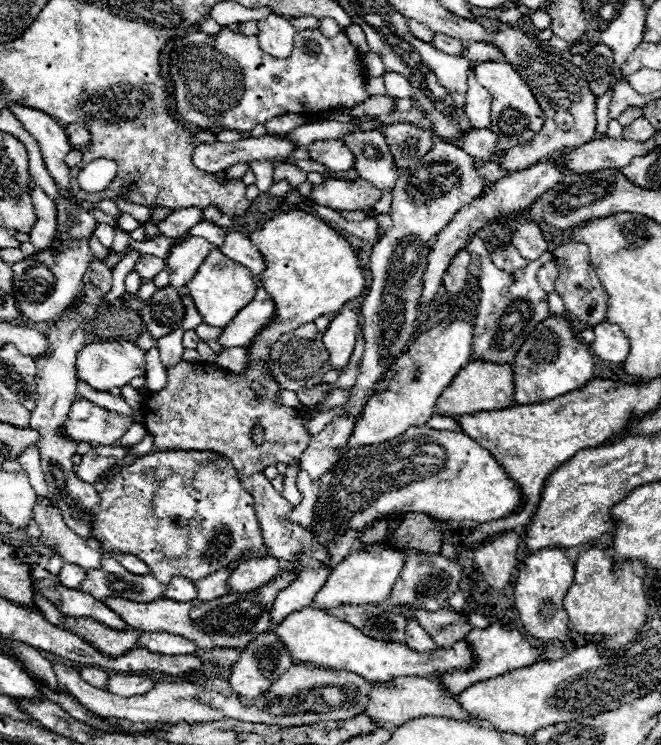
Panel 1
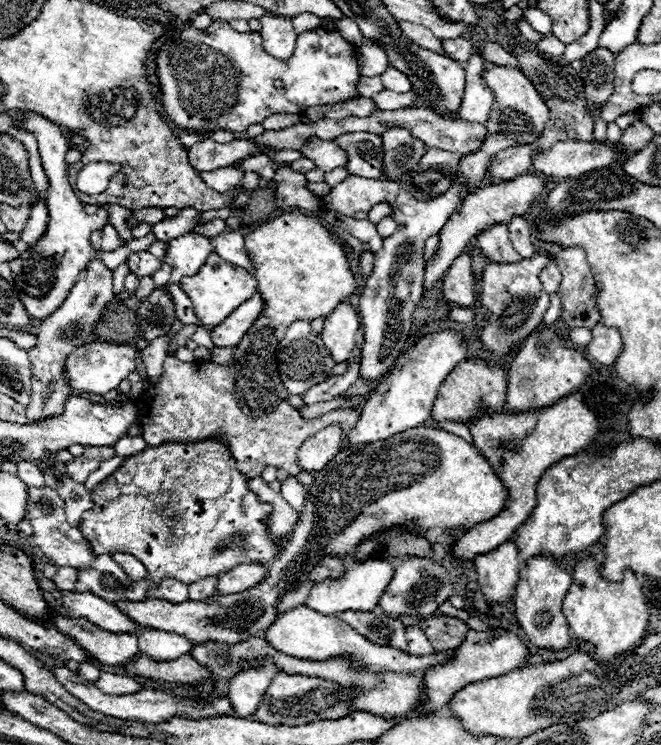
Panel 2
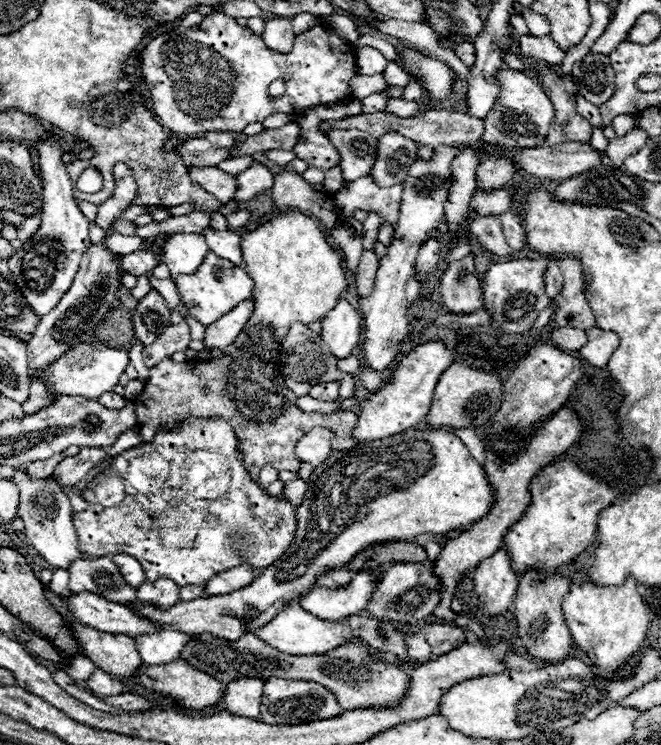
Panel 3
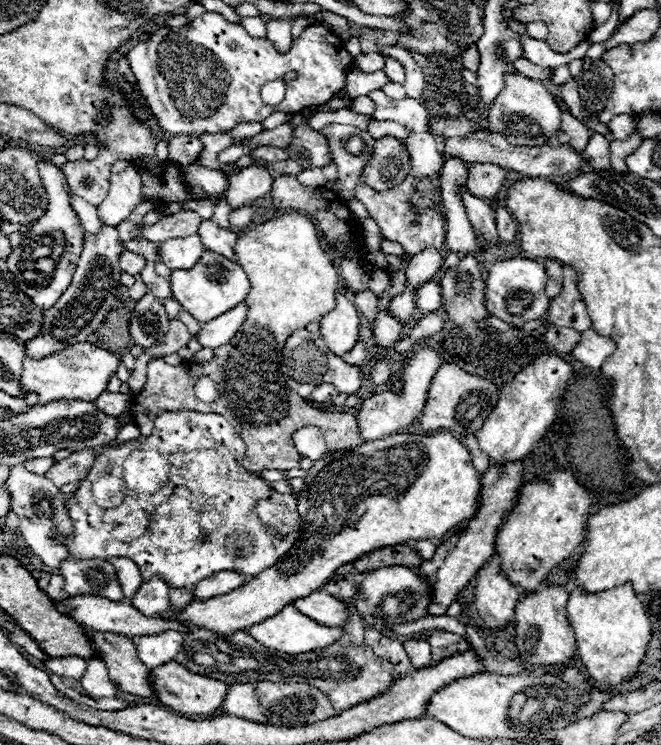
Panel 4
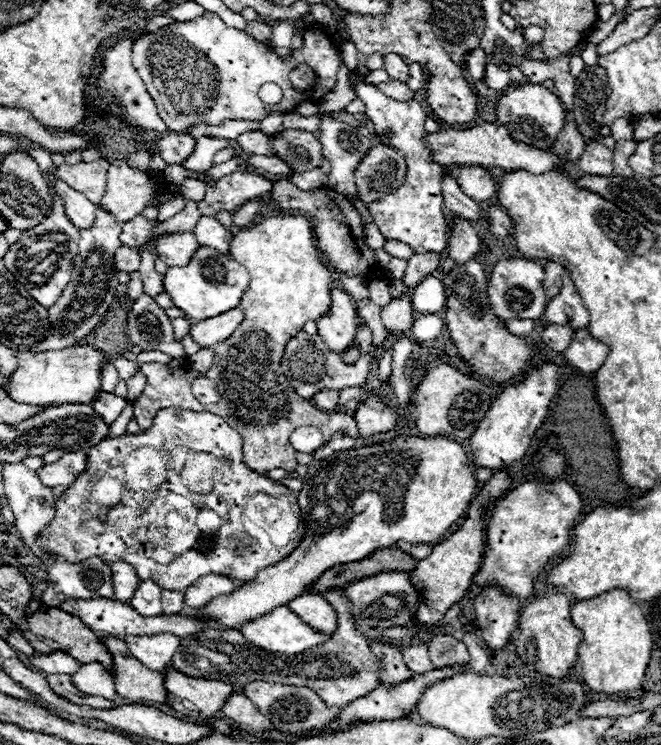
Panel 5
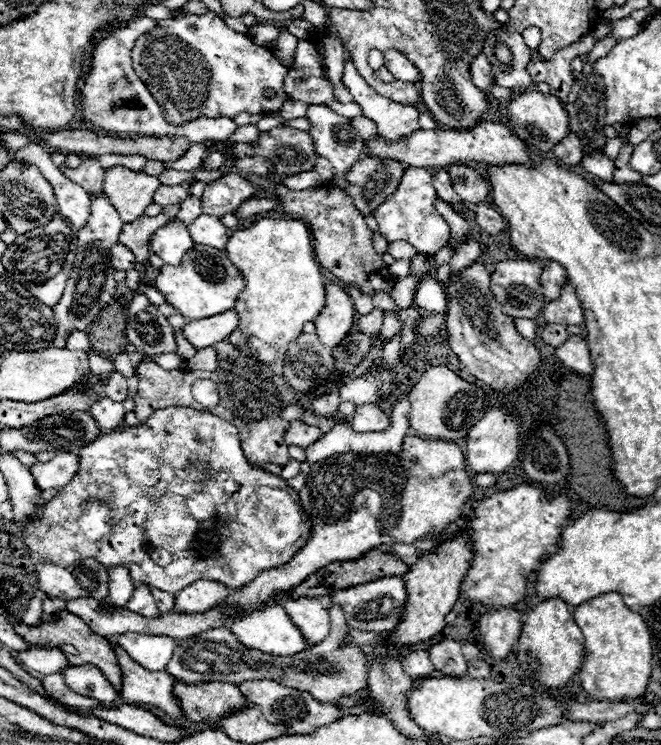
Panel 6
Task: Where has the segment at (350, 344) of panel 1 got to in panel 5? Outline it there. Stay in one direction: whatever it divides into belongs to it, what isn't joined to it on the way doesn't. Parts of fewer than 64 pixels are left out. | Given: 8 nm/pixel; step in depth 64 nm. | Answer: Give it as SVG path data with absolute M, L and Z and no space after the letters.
M332 288L330 296L332 296L332 304L328 314L316 320L318 334L330 350L344 352L354 342L360 318L350 294L346 294L340 288Z

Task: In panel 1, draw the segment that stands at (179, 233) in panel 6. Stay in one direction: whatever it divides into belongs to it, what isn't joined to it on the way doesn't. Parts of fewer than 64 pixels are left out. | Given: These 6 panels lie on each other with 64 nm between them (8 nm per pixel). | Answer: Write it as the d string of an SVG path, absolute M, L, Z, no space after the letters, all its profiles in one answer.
M196 236L178 240L172 246L168 258L164 260L166 266L170 268L170 286L174 288L186 286L186 282L198 272L198 268L214 248L216 248L214 244Z

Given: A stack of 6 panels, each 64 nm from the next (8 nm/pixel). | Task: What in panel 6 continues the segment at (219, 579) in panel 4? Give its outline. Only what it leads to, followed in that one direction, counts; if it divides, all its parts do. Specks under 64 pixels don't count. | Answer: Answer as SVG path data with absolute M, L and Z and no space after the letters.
M198 580L192 586L186 586L186 590L180 590L174 594L176 604L174 612L178 614L202 614L218 604L224 602L228 596L228 588L224 588L218 582L212 580Z

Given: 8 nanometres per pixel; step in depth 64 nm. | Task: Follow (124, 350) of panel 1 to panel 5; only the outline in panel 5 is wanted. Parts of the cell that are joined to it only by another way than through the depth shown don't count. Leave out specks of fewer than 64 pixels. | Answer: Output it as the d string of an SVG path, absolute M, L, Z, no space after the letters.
M70 346L64 350L32 352L18 350L18 366L4 388L10 398L22 404L52 404L52 402L84 402L90 404L100 392L100 372L98 366L106 360L100 350L92 346Z

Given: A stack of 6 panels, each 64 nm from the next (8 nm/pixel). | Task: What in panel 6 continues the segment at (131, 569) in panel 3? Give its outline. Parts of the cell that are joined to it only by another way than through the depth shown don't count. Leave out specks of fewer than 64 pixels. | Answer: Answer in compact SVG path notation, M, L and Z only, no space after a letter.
M118 566L110 570L110 596L106 596L104 604L112 608L124 608L134 592L134 584L128 576L128 570Z

